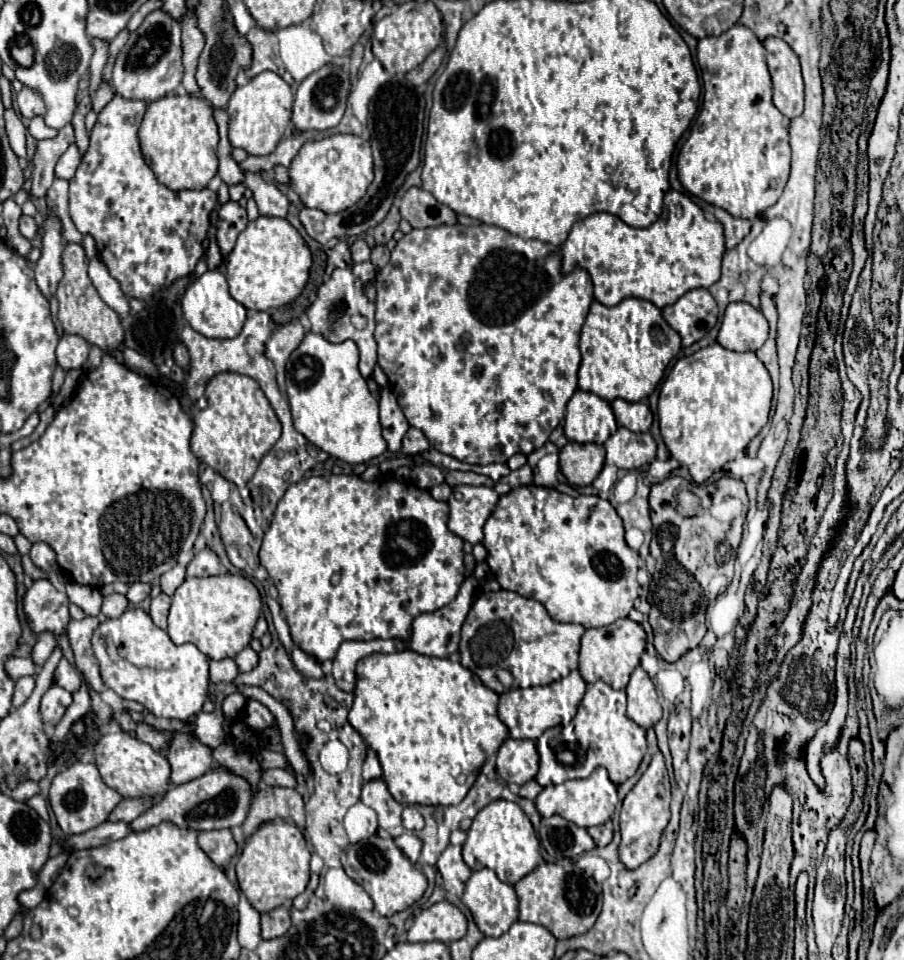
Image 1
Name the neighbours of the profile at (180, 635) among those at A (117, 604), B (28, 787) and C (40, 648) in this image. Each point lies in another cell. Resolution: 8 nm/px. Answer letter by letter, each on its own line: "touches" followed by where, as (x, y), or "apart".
A: apart
B: apart
C: apart

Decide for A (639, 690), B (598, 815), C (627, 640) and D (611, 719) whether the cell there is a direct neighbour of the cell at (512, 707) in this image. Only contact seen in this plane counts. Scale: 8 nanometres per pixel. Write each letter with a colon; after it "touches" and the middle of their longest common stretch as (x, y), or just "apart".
A: apart
B: apart
C: touches (581, 676)
D: touches (580, 703)

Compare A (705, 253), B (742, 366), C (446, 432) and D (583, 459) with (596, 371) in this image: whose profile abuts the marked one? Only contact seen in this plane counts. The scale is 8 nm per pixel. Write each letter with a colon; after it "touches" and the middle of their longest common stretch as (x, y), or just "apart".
A: touches (627, 298)
B: touches (668, 368)
C: touches (578, 345)
D: apart

